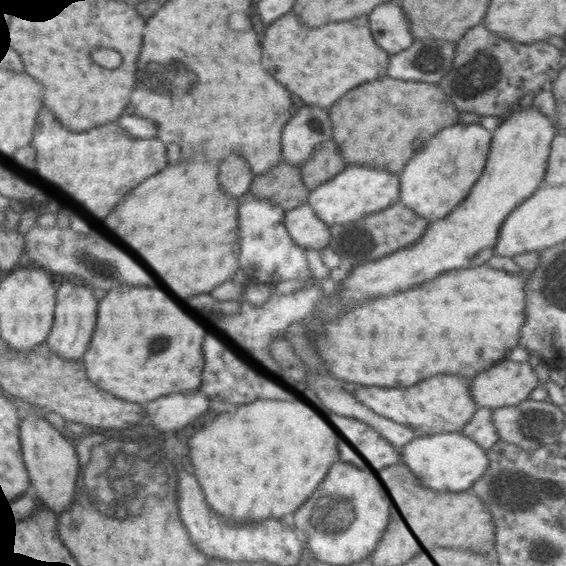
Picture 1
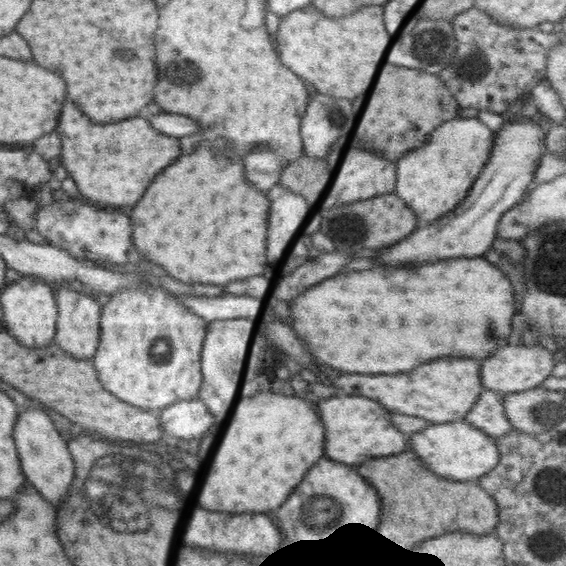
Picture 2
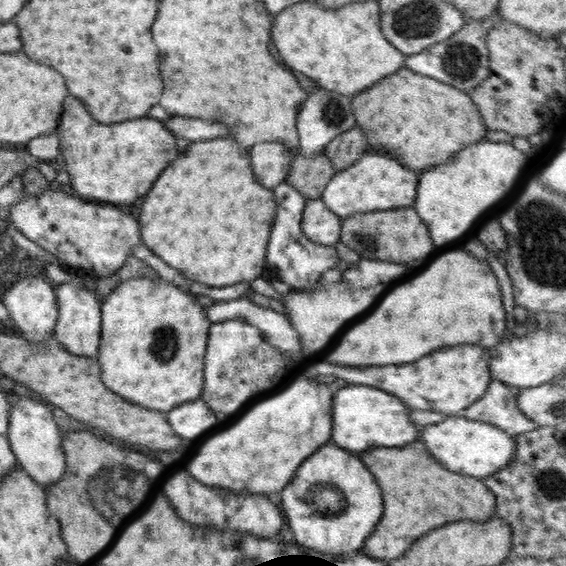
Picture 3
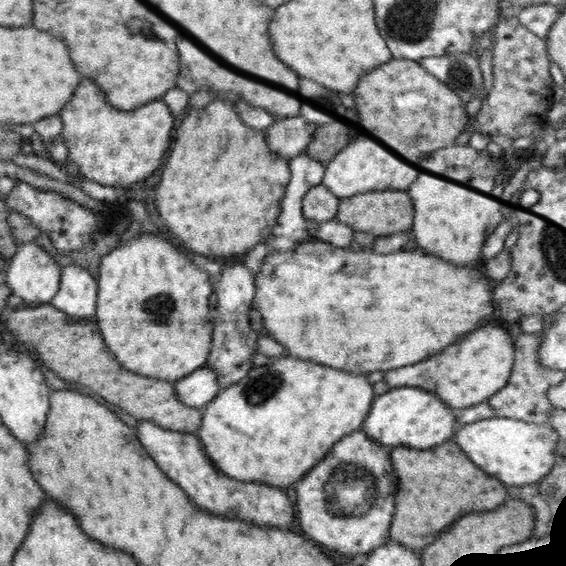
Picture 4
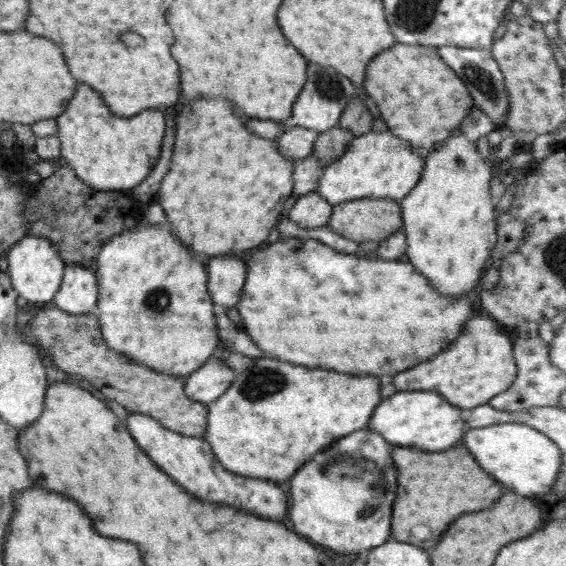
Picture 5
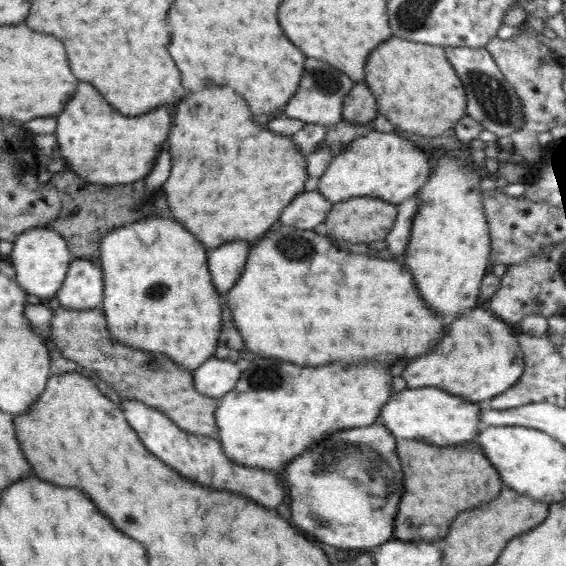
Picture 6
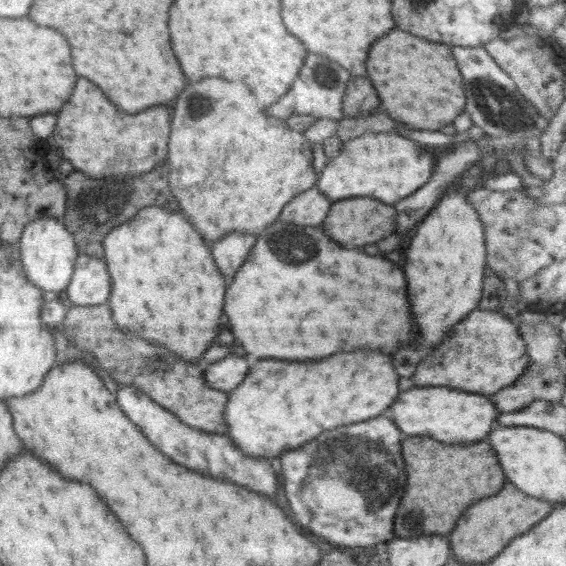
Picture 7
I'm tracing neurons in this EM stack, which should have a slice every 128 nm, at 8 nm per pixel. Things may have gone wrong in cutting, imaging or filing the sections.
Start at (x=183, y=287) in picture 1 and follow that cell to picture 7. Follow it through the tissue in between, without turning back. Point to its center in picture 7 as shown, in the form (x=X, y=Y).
(x=234, y=169)

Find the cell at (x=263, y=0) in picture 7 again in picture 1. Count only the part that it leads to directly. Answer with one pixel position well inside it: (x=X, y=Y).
(x=233, y=107)

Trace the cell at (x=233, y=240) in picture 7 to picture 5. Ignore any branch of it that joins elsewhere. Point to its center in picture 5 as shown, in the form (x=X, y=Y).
(x=227, y=274)

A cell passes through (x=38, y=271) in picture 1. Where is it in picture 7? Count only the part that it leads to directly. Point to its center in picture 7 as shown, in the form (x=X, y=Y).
(x=48, y=253)

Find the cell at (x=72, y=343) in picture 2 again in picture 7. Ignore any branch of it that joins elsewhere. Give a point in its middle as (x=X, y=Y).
(x=90, y=284)

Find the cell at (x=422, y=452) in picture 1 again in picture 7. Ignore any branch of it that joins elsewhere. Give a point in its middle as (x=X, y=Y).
(x=540, y=464)

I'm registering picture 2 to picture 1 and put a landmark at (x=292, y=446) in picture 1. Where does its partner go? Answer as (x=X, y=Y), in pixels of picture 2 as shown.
(x=268, y=449)

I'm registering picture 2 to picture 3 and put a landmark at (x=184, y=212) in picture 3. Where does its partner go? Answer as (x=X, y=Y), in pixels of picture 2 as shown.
(x=185, y=207)

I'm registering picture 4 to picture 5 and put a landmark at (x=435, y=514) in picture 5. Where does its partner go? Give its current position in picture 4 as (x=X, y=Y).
(x=437, y=510)

